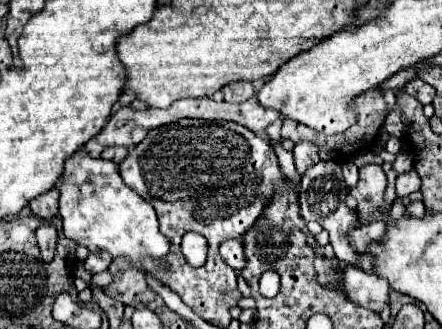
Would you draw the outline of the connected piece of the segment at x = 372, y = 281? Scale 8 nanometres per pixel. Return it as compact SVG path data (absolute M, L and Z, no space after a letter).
M345 267L343 269L343 281L339 285L351 301L357 301L359 305L381 311L385 305L389 305L389 283L375 273L365 273L359 267Z

